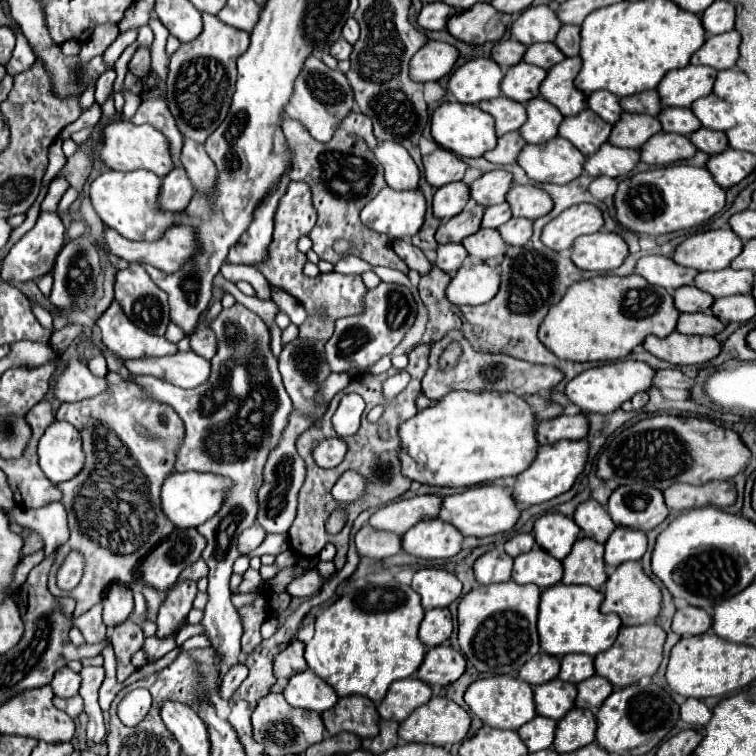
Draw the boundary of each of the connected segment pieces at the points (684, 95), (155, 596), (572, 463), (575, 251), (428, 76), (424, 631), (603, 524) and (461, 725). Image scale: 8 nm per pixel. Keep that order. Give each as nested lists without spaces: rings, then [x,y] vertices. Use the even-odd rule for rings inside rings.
[[[685,66],[665,74],[659,82],[657,92],[663,106],[683,106],[691,108],[697,98],[711,94],[717,70],[709,66]]]
[[[143,588],[143,594],[145,594],[145,598],[147,598],[147,606],[149,606],[149,610],[147,610],[147,618],[149,618],[149,620],[155,620],[155,612],[157,612],[159,604],[163,602],[163,598],[167,596],[167,592],[155,592],[153,588]]]
[[[561,440],[555,444],[539,446],[539,452],[537,452],[535,460],[531,462],[531,466],[515,478],[513,500],[521,506],[533,506],[533,504],[547,502],[551,498],[567,492],[573,486],[575,478],[583,472],[585,460],[587,460],[587,442],[585,440],[579,440],[579,442]]]
[[[597,232],[579,236],[571,248],[571,260],[581,270],[609,272],[623,264],[627,256],[627,244],[619,234]]]
[[[429,40],[419,52],[411,58],[409,78],[413,82],[435,82],[447,76],[457,60],[459,52],[447,42]]]
[[[435,608],[425,612],[425,618],[419,628],[419,638],[427,648],[433,648],[445,642],[451,636],[451,632],[453,632],[453,624],[447,608]]]
[[[597,500],[581,502],[575,510],[573,520],[585,532],[585,536],[589,536],[597,542],[605,542],[607,536],[615,530],[615,524],[613,524],[609,512]]]
[[[431,698],[401,722],[399,736],[405,742],[451,746],[467,736],[471,718],[449,698]]]

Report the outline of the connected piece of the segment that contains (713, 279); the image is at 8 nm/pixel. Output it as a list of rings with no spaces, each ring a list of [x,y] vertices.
[[[723,268],[719,272],[699,272],[695,276],[695,286],[703,292],[709,292],[713,298],[733,296],[733,294],[749,294],[755,282],[755,274],[749,270],[733,270]]]

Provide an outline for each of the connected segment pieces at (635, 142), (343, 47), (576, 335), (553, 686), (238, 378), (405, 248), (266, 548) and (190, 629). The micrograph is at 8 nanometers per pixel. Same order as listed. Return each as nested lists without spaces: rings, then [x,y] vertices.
[[[623,112],[621,120],[613,126],[609,142],[619,148],[641,148],[645,140],[649,140],[653,134],[661,130],[661,124],[657,118],[647,114],[629,114]]]
[[[339,38],[339,40],[329,48],[331,56],[337,58],[337,60],[347,60],[349,54],[351,54],[351,50],[353,50],[353,46],[351,46],[347,40],[343,40],[343,38]]]
[[[595,276],[591,280],[581,280],[567,288],[565,296],[549,308],[543,324],[539,326],[539,340],[561,360],[571,362],[607,362],[625,358],[635,346],[643,344],[645,336],[655,334],[659,338],[669,336],[675,330],[679,310],[673,304],[673,298],[663,288],[649,286],[641,276]]]
[[[559,678],[545,682],[535,688],[537,714],[551,720],[561,720],[575,706],[575,696],[577,696],[575,684],[567,684]]]
[[[235,304],[211,322],[211,330],[217,336],[217,354],[211,360],[211,376],[207,384],[193,390],[183,390],[155,376],[137,376],[135,382],[143,384],[151,396],[173,406],[185,426],[185,438],[179,446],[175,470],[177,472],[209,472],[227,476],[233,480],[233,488],[227,494],[221,510],[203,522],[197,530],[207,540],[203,548],[203,560],[209,566],[209,602],[201,620],[203,636],[211,642],[213,652],[219,658],[219,672],[225,672],[239,664],[241,654],[241,620],[231,604],[229,578],[237,552],[237,536],[253,526],[257,514],[257,490],[263,482],[261,470],[267,460],[267,452],[279,442],[279,436],[287,424],[291,412],[291,398],[281,382],[277,360],[269,348],[269,330],[265,322],[243,304]]]
[[[393,240],[393,250],[397,256],[411,268],[417,270],[419,274],[427,274],[431,270],[431,262],[425,258],[425,254],[413,246],[409,240]]]
[[[267,534],[263,544],[253,550],[249,556],[263,556],[263,554],[281,554],[289,548],[289,538],[287,534]]]
[[[185,624],[179,632],[177,632],[177,636],[175,636],[175,644],[177,646],[181,646],[187,638],[191,638],[191,636],[195,636],[195,634],[201,634],[201,628],[199,628],[199,624],[197,626],[191,626],[191,624]]]

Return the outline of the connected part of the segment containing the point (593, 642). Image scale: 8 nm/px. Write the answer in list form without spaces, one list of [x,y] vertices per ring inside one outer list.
[[[555,584],[541,592],[537,628],[541,650],[551,656],[565,656],[569,652],[581,652],[595,656],[613,646],[621,618],[617,614],[603,614],[599,610],[603,594],[591,586],[565,586]]]

